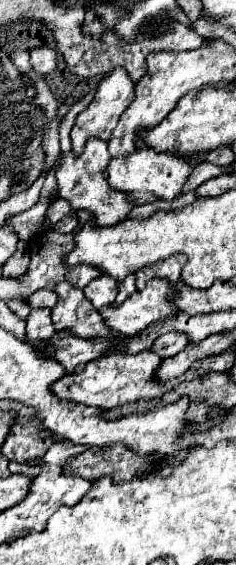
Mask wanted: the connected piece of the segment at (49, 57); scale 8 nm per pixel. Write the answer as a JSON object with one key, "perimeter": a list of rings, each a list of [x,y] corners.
{"perimeter":[[[34,47],[30,49],[30,65],[38,75],[48,75],[56,69],[56,53],[50,47]]]}

